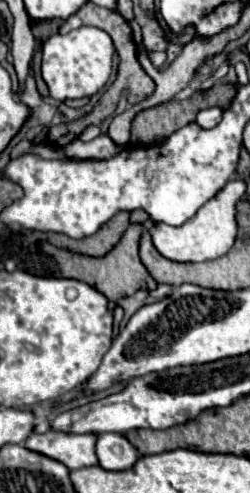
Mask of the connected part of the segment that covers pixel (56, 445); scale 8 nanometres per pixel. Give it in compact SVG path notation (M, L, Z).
M46 431L34 433L24 443L28 449L48 455L68 469L82 469L90 465L98 465L96 455L96 435L94 433L62 433L62 431Z

